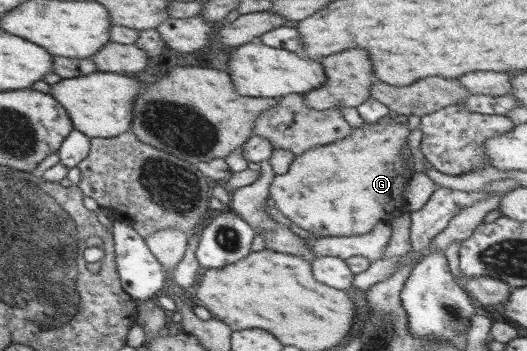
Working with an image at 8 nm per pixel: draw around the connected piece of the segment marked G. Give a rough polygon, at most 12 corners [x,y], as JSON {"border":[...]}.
{"border":[[407,124],[294,156],[267,202],[320,237],[370,233],[404,206]]}

